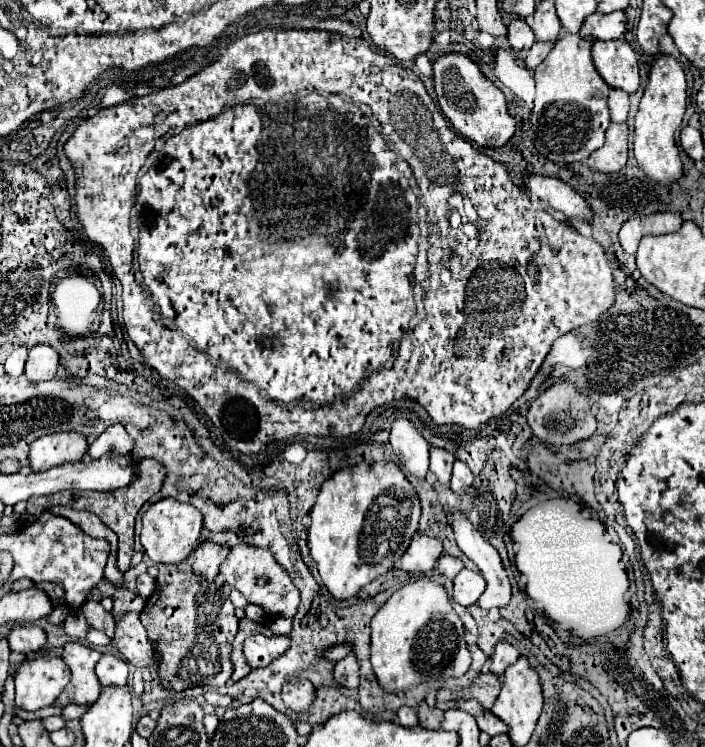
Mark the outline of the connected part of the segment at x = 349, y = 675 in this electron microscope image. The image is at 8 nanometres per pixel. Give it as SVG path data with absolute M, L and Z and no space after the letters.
M349 653L345 659L335 663L335 681L341 687L347 687L349 691L355 691L359 687L359 665L353 653Z

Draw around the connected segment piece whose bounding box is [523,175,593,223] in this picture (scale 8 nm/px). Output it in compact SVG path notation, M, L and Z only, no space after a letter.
M527 175L523 177L525 187L545 201L551 209L561 211L567 219L579 219L585 223L593 221L593 211L575 189L571 189L559 177L543 177L543 175Z

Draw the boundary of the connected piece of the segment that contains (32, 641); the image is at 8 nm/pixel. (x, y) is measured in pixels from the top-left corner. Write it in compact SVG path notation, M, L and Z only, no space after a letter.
M17 625L17 627L13 627L7 641L9 641L9 647L15 653L21 653L21 655L37 653L47 643L45 631L41 627L35 627L35 625Z

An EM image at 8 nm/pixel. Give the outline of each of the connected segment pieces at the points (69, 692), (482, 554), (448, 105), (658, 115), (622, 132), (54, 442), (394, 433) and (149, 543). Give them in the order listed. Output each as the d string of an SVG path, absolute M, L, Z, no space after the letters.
M67 643L63 649L63 661L71 669L71 681L65 691L57 697L55 705L65 707L67 703L91 707L101 693L99 679L95 675L95 665L101 659L101 653L85 647L83 643Z
M455 513L451 525L459 549L479 567L483 579L487 581L487 587L477 605L485 611L491 607L505 607L511 599L511 585L497 549L481 537L481 533L469 523L463 513Z
M445 53L437 55L433 61L433 83L439 107L445 117L451 121L453 129L475 141L481 147L503 147L511 135L515 133L515 119L507 111L507 101L501 89L497 89L479 69L475 61L471 61L463 53Z
M661 55L651 67L651 75L649 75L645 93L641 97L639 111L635 115L633 153L635 153L639 169L651 181L665 185L667 189L671 189L671 185L683 177L683 163L679 157L679 149L675 145L675 131L681 125L685 105L687 105L685 73L671 55Z
M611 123L605 145L591 153L587 167L601 173L617 173L627 163L627 125Z
M53 433L33 441L29 465L33 473L47 471L55 465L79 461L87 451L87 439L81 433Z
M397 419L391 427L391 447L403 471L425 479L429 471L429 445L407 419Z
M161 499L143 513L141 545L155 563L181 563L197 547L201 523L203 517L193 505L181 503L177 499Z

